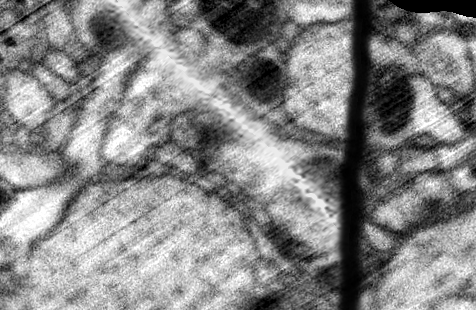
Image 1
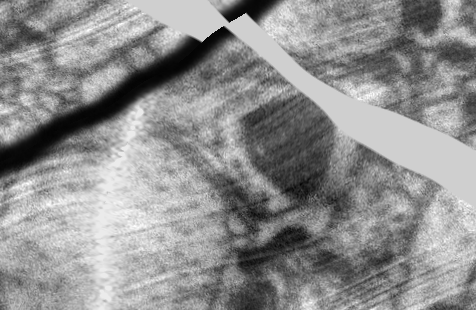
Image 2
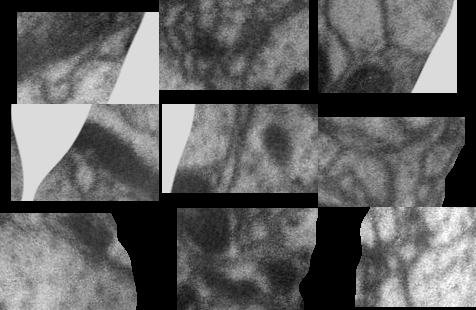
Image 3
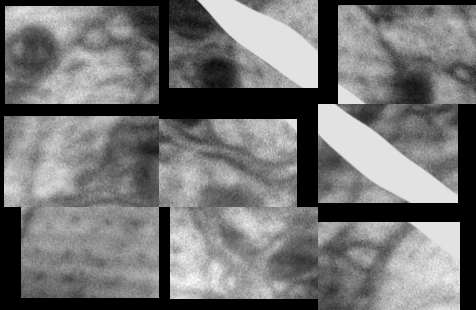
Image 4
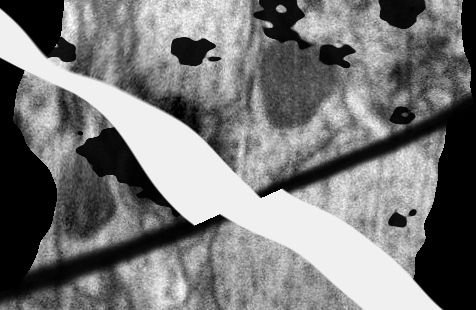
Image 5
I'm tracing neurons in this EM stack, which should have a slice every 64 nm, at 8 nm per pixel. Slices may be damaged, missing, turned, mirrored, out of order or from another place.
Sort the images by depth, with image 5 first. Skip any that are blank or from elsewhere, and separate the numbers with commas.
5, 2, 1, 4, 3

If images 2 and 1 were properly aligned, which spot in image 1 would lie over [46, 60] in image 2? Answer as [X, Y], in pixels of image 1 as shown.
[82, 22]

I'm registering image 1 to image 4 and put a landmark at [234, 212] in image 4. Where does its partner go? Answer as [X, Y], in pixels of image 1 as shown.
[290, 219]

